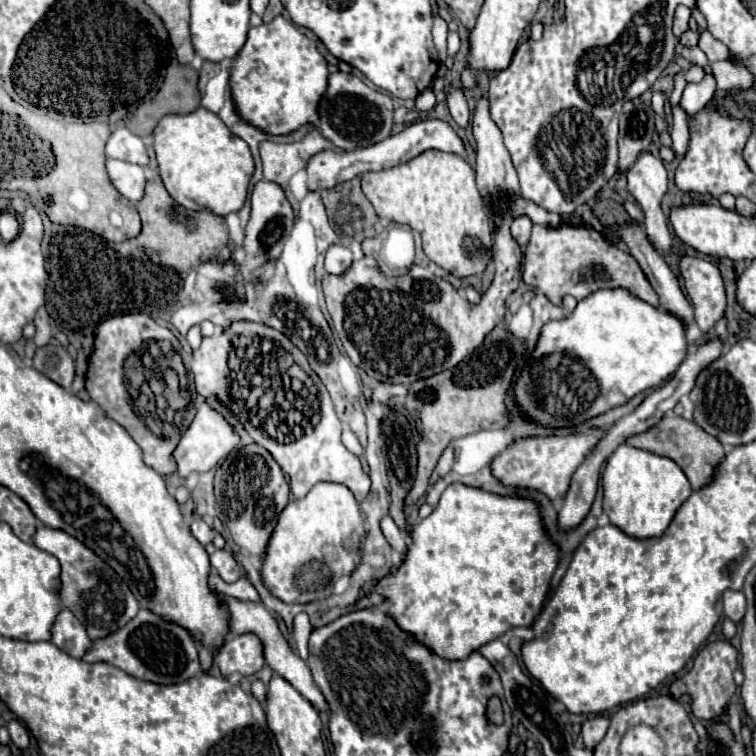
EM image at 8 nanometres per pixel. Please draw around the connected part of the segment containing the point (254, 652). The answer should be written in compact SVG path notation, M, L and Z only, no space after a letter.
M254 634L228 636L216 650L214 664L222 676L230 676L232 672L240 672L242 676L256 674L264 666L262 642Z

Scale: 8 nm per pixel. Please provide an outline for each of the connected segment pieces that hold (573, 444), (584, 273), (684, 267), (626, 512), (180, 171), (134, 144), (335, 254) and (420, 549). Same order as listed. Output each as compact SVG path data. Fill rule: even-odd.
M588 430L580 434L566 434L566 436L550 434L550 436L526 436L526 438L514 440L492 460L490 464L492 476L498 478L506 488L538 490L548 500L554 502L556 498L566 496L572 474L588 456L588 452L596 446L596 440L598 440L596 434L602 434L602 432L604 430Z
M534 224L530 242L524 252L522 280L528 286L540 290L554 306L562 306L562 300L568 294L574 296L576 300L584 300L586 296L590 296L600 288L618 288L618 286L628 288L632 294L636 294L638 298L642 298L652 306L658 304L658 294L646 280L638 262L592 226L562 224L558 228L546 228Z
M684 254L680 258L680 276L694 308L694 320L702 332L708 332L724 314L726 294L720 270L702 258Z
M628 444L618 446L606 460L602 488L604 512L608 514L610 522L634 538L660 536L668 528L678 506L692 494L686 474L674 460Z
M198 108L190 114L168 114L154 128L158 172L168 194L188 210L210 210L224 216L238 212L248 196L254 160L248 144L234 136L216 114Z
M124 126L112 128L112 134L106 142L106 156L126 160L132 164L140 164L140 166L148 164L148 154L146 154L146 146L142 138Z
M332 244L326 252L324 270L328 274L342 274L352 264L352 252L340 244Z
M464 484L444 490L434 512L414 526L404 562L396 572L376 582L376 592L390 604L388 616L444 660L464 660L482 644L500 638L510 628L532 626L548 596L550 578L558 566L558 550L546 538L538 506L516 496L496 496Z

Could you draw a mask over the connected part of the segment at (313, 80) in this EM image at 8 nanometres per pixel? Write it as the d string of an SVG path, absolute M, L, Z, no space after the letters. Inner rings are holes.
M276 16L268 24L260 24L248 30L248 40L244 48L238 52L230 66L230 88L240 116L252 126L262 128L268 134L288 134L302 124L318 120L318 102L326 90L328 68L324 56L316 50L316 44L306 38L292 22Z

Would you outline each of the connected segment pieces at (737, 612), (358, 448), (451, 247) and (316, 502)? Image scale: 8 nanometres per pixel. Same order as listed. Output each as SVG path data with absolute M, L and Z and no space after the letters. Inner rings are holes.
M726 590L724 592L724 616L730 618L734 624L742 622L746 612L746 598L742 592L734 592L734 590Z
M343 432L341 439L344 446L355 455L360 455L364 451L357 437L352 432Z
M426 150L406 164L398 164L394 168L386 168L380 172L364 172L360 180L362 180L362 192L372 202L374 210L378 212L378 218L406 224L412 230L418 230L422 234L422 248L430 258L430 262L448 270L456 278L482 274L486 270L492 258L490 218L484 210L482 196L476 188L474 170L464 158L450 152Z
M318 482L302 500L290 500L286 508L278 516L278 524L268 540L266 554L262 558L260 578L264 586L282 602L312 602L316 598L326 598L332 594L332 584L344 576L352 574L352 570L360 564L358 542L364 534L364 520L360 516L358 502L354 494L342 486L332 482Z

